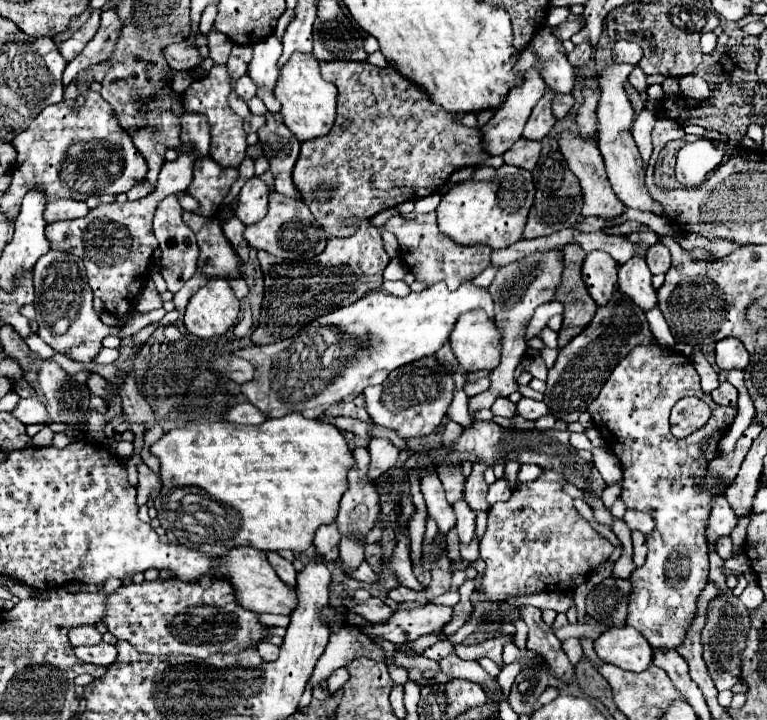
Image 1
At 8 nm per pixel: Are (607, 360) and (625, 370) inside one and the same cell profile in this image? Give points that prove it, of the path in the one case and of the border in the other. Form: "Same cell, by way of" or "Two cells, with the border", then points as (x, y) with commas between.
Two cells, with the border (587, 411), (590, 403), (600, 394), (604, 383), (610, 378), (616, 365), (635, 346), (657, 344)

